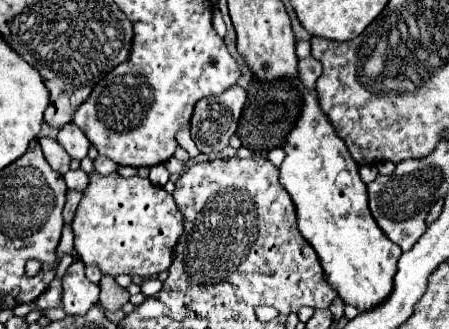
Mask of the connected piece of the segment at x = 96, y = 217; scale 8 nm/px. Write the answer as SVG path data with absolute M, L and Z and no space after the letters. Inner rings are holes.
M92 172L90 184L84 190L84 196L78 204L72 230L74 230L74 248L84 264L94 264L100 268L102 274L108 276L128 274L148 278L152 274L160 274L170 268L174 260L174 248L184 232L184 220L178 206L174 204L174 198L162 186L152 184L148 178L140 176L122 178L116 172L110 176L102 176L98 172Z

